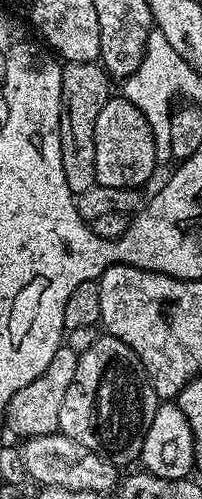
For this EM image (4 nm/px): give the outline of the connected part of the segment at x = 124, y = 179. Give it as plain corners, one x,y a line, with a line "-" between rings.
109,97
106,105
102,105
102,113
98,113
98,121
94,121
94,169
96,182
102,186
143,188
143,183
156,171
157,136
153,127
148,124
144,114
123,97

